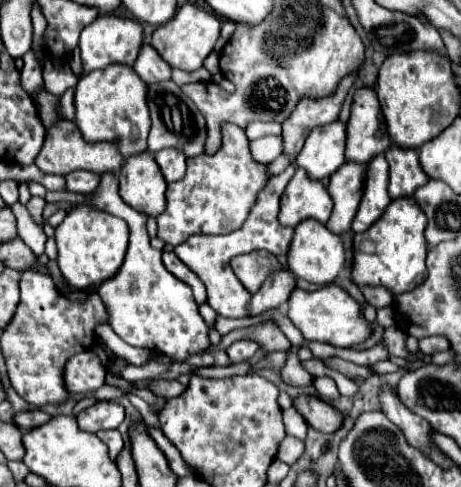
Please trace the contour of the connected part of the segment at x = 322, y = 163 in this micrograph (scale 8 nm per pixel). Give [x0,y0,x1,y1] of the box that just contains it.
[295,122,345,180]

